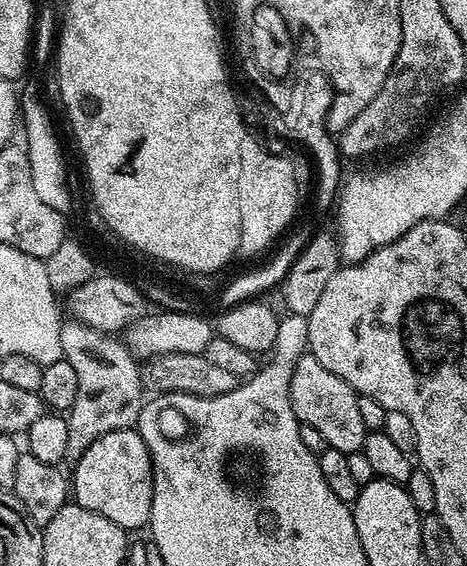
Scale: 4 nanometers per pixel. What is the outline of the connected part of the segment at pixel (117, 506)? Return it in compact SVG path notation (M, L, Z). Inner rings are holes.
M136 429L99 436L74 466L77 467L71 470L71 494L76 505L107 516L111 524L119 524L127 532L148 527L153 503L153 465L147 444L143 444Z

